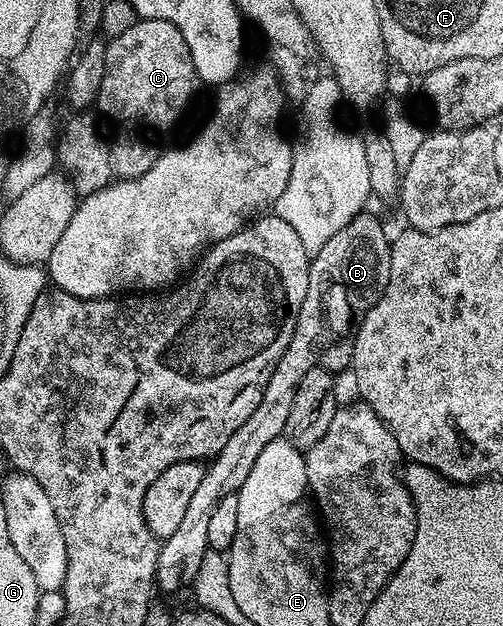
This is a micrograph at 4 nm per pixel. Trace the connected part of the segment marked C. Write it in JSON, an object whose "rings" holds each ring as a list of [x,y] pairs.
{"rings":[[[139,18],[124,33],[107,41],[97,108],[111,120],[171,128],[182,118],[198,88],[201,81],[181,30],[173,22]]]}

